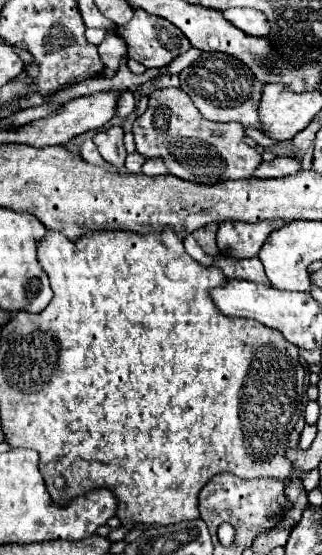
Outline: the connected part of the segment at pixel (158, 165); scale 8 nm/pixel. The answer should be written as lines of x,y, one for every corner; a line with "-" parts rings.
146,159
146,163
142,165
142,173
144,175
164,175
168,173
168,169
162,159

